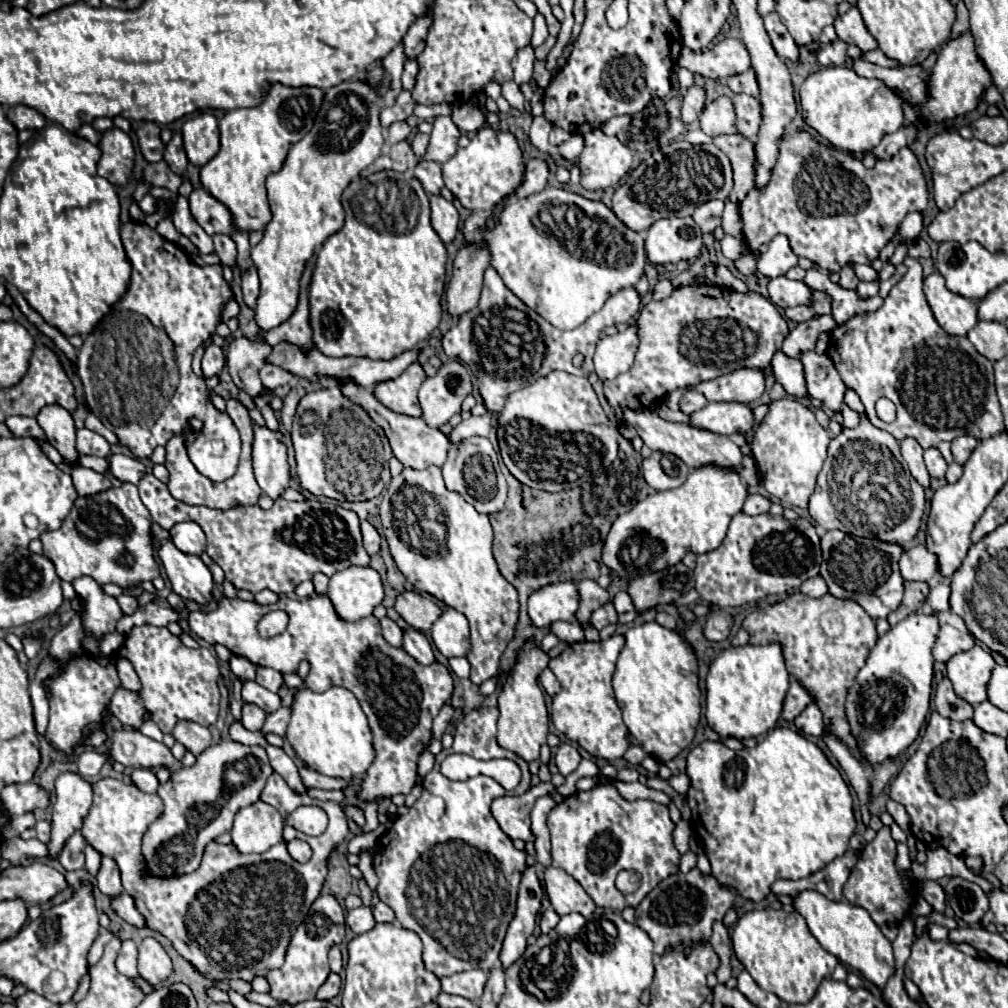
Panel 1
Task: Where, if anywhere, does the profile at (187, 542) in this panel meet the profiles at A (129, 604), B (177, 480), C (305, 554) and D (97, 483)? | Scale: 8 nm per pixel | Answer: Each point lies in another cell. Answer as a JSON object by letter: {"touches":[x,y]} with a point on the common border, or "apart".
{"A":"apart","B":"apart","C":{"touches":[197,525]},"D":"apart"}

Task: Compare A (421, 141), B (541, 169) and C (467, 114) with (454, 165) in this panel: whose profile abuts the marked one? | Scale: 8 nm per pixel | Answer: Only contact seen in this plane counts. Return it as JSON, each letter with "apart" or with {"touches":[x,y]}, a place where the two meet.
{"A":"apart","B":{"touches":[521,177]},"C":{"touches":[478,129]}}

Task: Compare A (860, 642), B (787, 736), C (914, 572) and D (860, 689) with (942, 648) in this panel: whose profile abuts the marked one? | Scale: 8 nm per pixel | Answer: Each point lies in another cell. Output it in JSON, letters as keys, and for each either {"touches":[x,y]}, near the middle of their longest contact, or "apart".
{"A":"apart","B":"apart","C":"apart","D":{"touches":[933,646]}}

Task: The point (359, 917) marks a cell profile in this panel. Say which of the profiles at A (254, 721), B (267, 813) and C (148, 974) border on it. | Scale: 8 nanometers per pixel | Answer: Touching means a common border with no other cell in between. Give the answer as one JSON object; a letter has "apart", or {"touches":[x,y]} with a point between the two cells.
{"A":"apart","B":"apart","C":"apart"}

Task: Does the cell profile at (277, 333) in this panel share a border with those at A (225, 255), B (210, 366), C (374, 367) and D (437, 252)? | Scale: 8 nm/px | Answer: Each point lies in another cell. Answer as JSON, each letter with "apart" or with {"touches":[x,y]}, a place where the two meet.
{"A":"apart","B":"apart","C":{"touches":[296,346]},"D":{"touches":[308,305]}}

